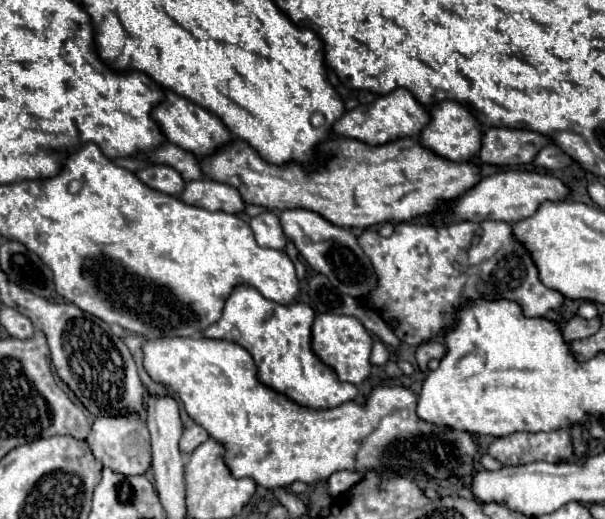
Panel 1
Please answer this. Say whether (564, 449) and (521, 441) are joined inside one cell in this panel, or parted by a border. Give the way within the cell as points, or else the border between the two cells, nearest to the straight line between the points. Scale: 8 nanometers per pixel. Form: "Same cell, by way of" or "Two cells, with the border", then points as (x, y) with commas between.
Same cell, by way of (536, 451)

